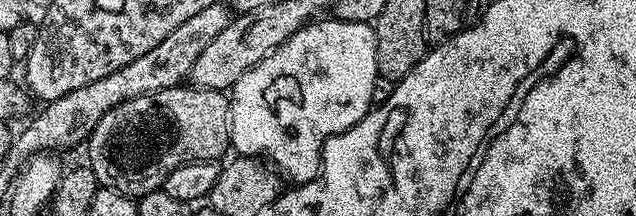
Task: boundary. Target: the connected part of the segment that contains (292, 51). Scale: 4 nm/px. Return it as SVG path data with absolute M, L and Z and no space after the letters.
M321 18L306 24L233 84L229 106L232 151L237 156L264 158L282 177L290 176L294 185L314 180L321 170L321 147L327 138L346 132L374 107L372 90L377 78L375 32L372 27L336 18Z

